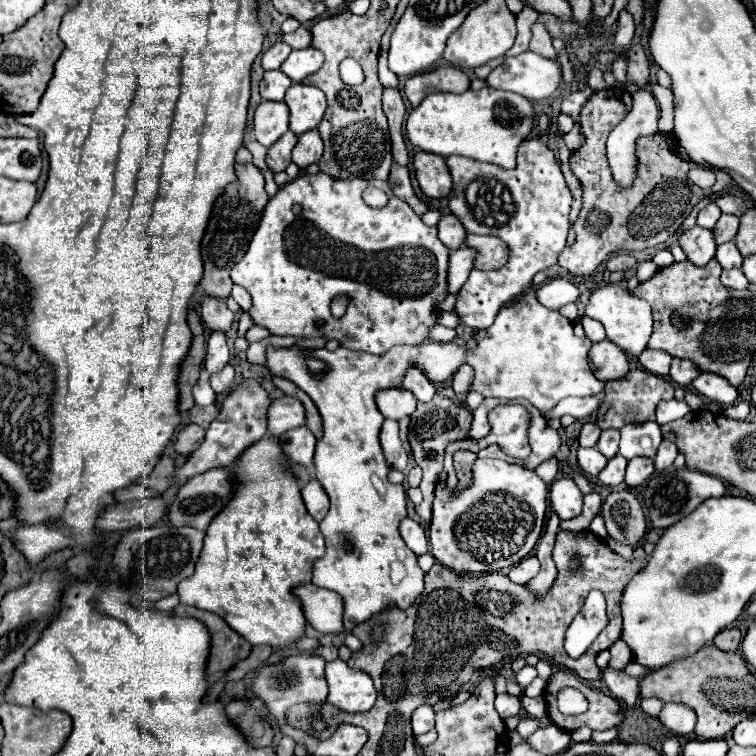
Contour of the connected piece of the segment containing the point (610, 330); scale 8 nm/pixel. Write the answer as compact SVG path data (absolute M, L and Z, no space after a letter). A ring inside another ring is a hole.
M607 284L605 288L595 290L591 294L589 302L587 302L585 316L599 320L603 324L605 332L607 332L607 338L613 344L617 344L621 350L625 350L633 356L639 356L647 348L647 342L649 342L649 336L651 336L651 326L653 326L651 306L645 300L633 296L625 286Z

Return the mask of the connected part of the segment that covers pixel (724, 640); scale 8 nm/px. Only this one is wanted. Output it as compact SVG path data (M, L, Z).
M727 628L727 630L721 630L717 636L715 636L715 646L717 648L723 648L723 650L737 650L739 648L739 642L741 642L741 632L737 628Z

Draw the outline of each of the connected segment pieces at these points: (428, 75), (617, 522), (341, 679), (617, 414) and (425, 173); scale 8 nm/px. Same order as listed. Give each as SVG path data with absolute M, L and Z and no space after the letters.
M439 66L429 72L415 74L407 78L405 82L405 96L415 108L427 94L433 92L451 92L451 94L463 94L469 90L469 76L453 66Z
M627 490L611 492L603 502L601 514L607 524L607 532L619 544L639 546L647 534L647 518L643 506L635 494Z
M333 660L325 666L329 684L327 700L345 712L367 712L375 704L375 686L371 676L349 668L343 660Z
M629 370L627 376L605 382L605 398L603 404L597 410L597 424L601 430L607 428L623 428L625 424L641 424L641 422L653 422L655 420L655 406L661 400L673 398L675 386L661 376L655 376L647 370Z
M417 152L413 156L413 168L425 196L447 198L451 194L453 188L451 174L441 156L431 156L429 152Z

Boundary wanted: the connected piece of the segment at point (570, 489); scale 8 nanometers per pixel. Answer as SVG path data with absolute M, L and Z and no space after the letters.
M559 478L549 488L551 508L557 512L561 520L579 516L583 508L583 494L571 478Z

